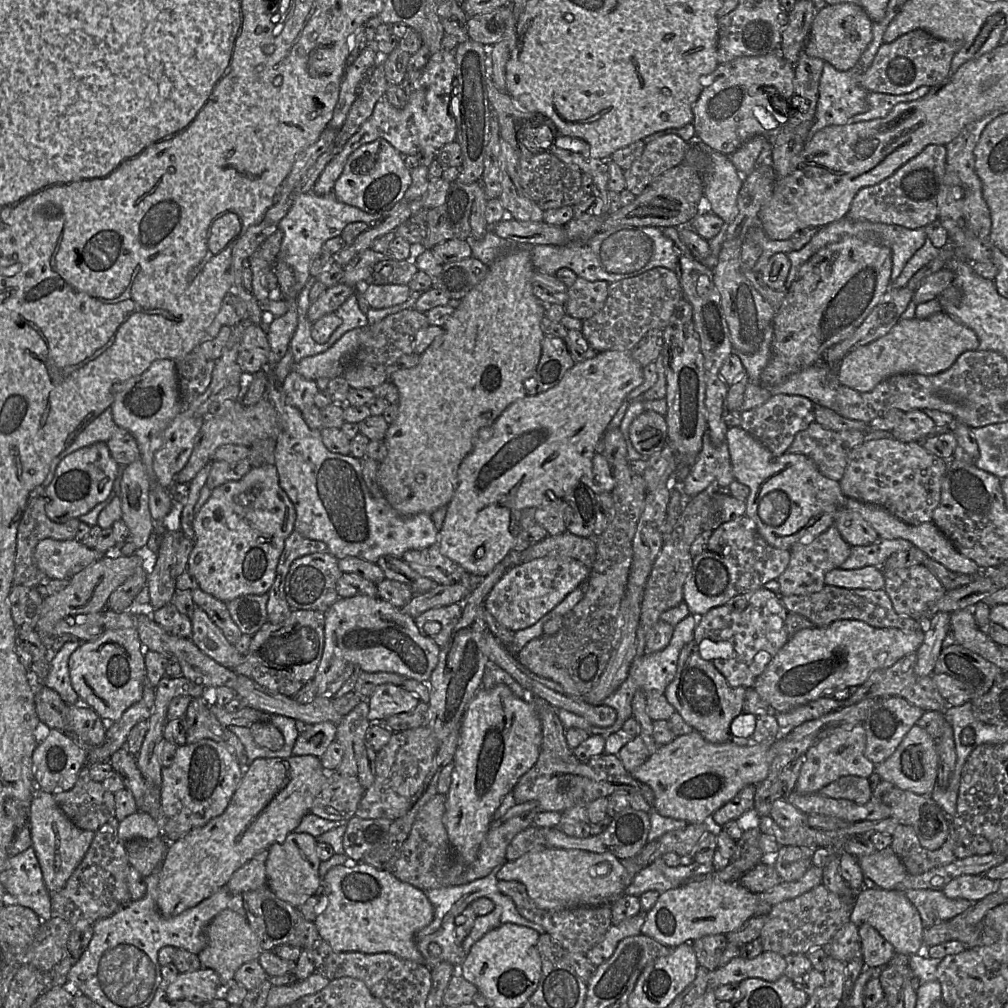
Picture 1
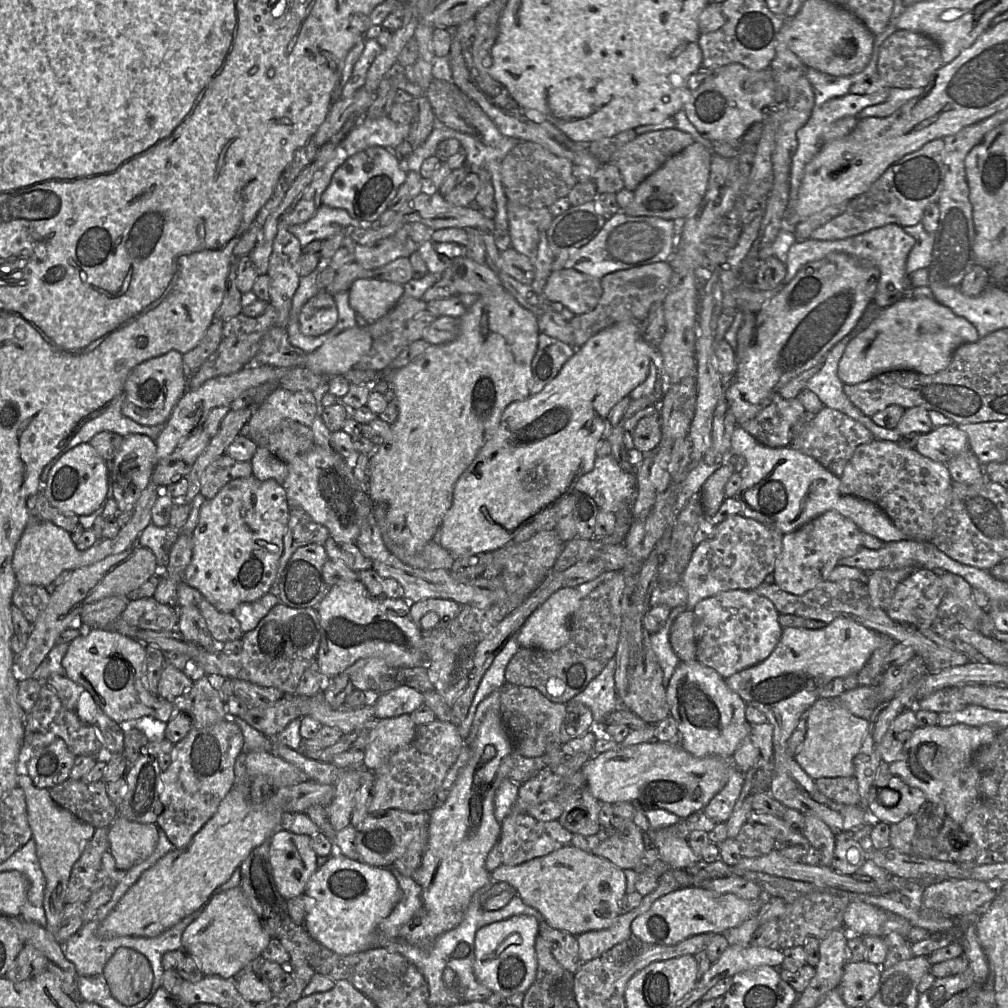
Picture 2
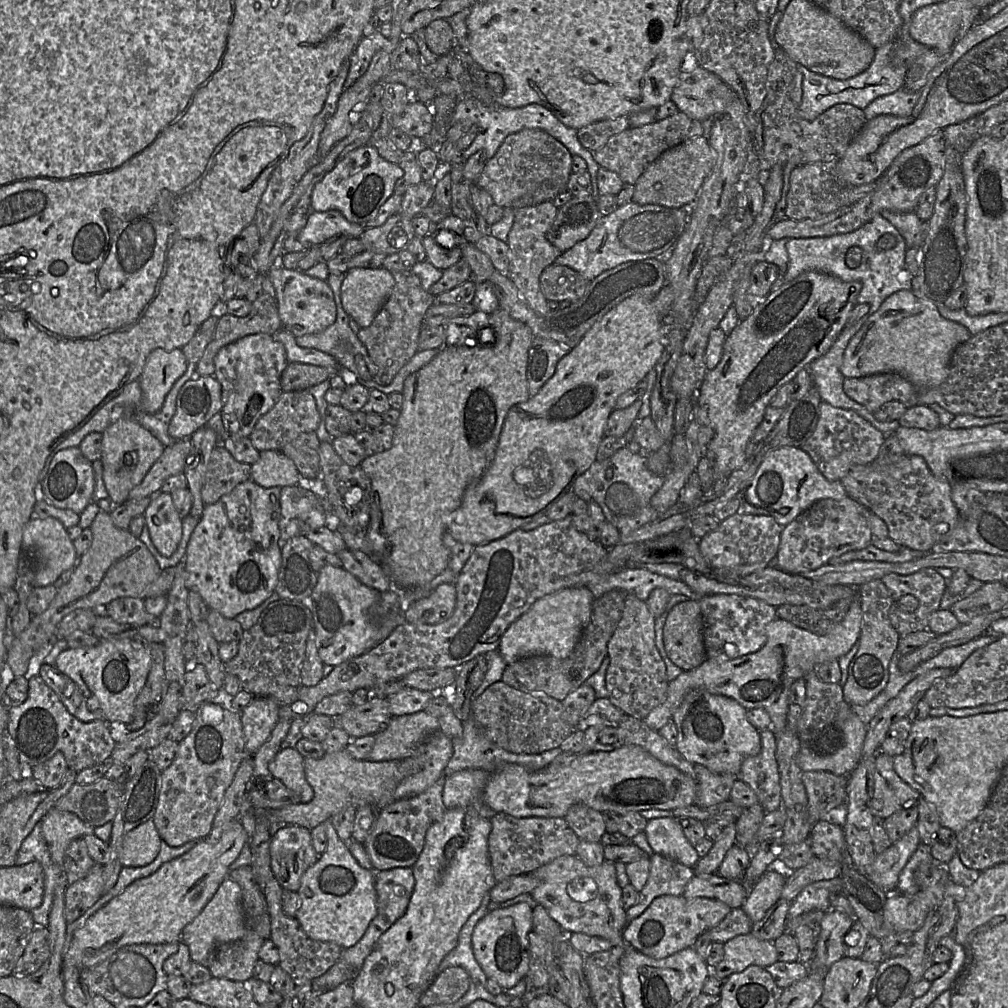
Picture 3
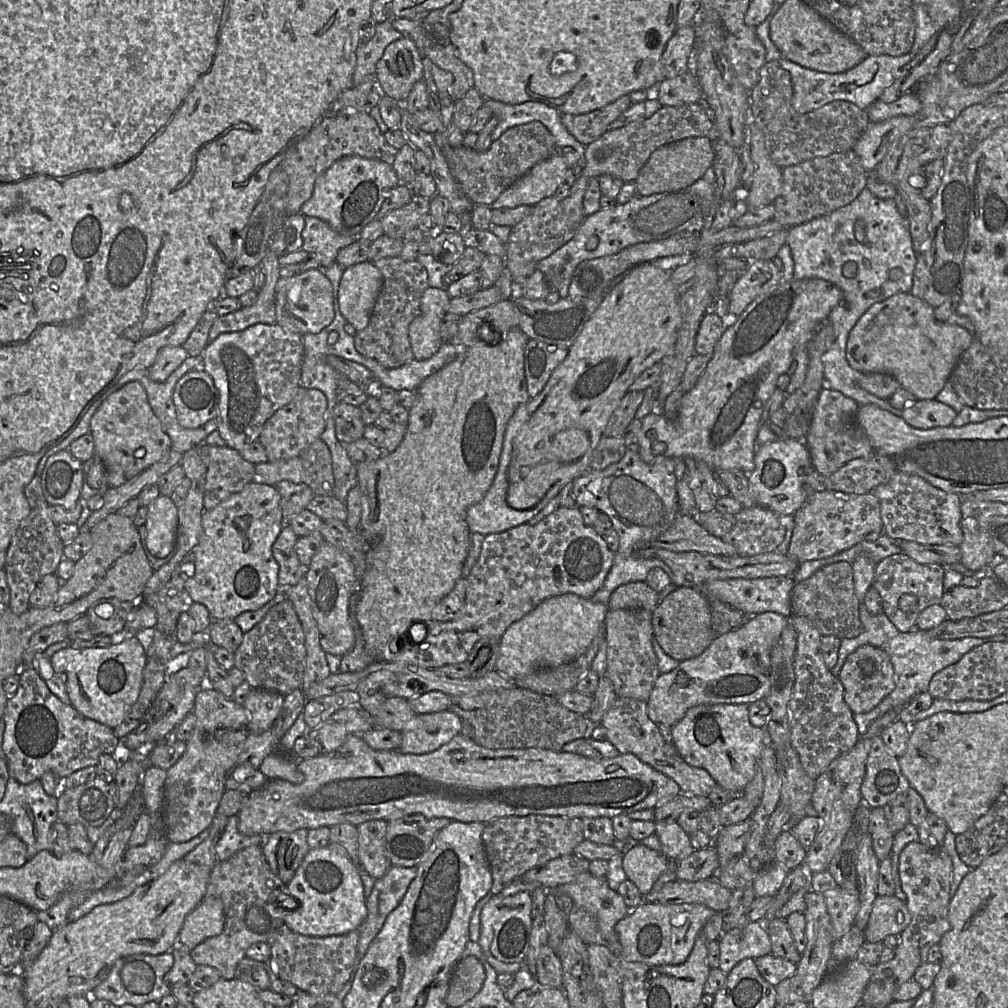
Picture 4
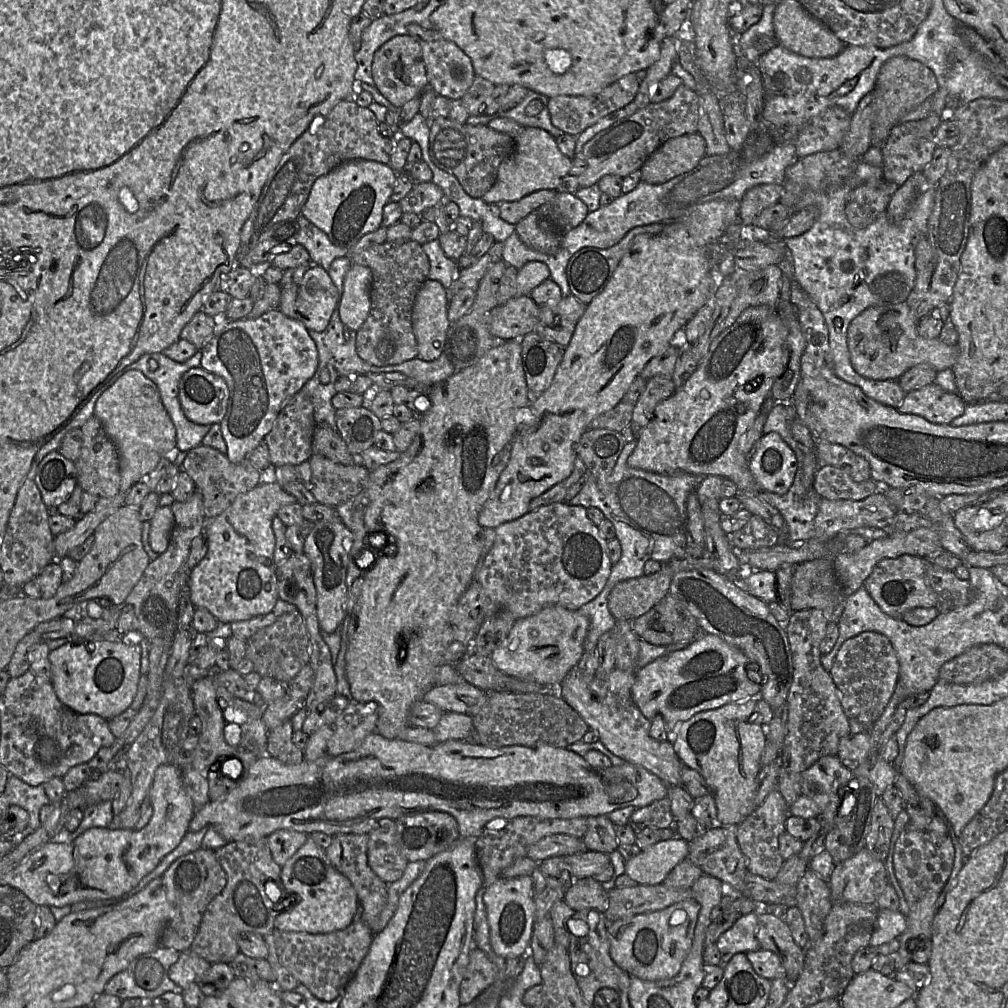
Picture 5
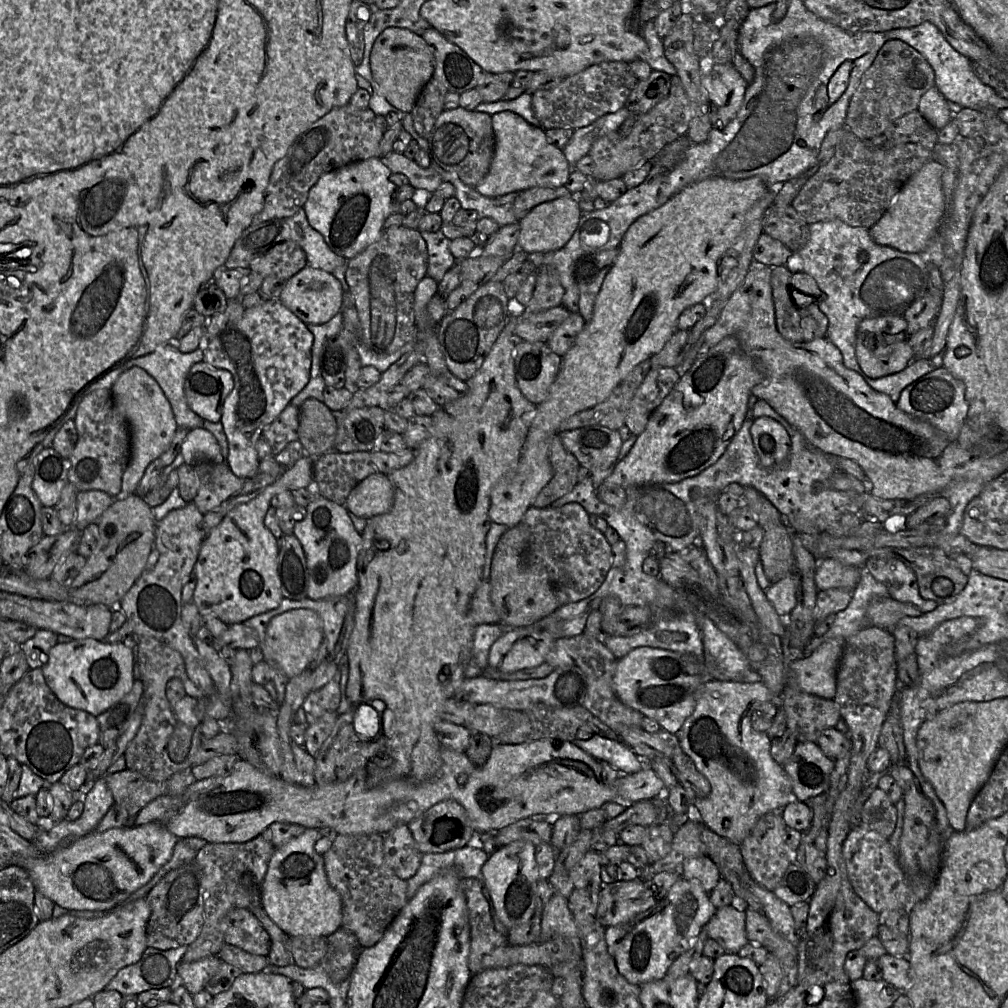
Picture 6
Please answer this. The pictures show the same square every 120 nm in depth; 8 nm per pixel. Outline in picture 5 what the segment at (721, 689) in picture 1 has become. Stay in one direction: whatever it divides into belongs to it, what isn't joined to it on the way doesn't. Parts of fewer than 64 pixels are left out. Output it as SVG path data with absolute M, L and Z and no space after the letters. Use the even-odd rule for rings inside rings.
M751 697L719 708L700 711L683 722L670 738L681 761L699 772L713 789L720 825L739 825L758 807L755 804L755 792L757 778L761 771L760 759L767 742L766 726L750 722L758 698L761 697Z

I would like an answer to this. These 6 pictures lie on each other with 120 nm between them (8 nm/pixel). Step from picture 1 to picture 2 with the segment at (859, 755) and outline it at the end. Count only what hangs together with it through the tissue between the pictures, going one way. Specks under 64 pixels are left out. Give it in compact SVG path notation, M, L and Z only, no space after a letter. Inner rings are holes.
M820 697L807 711L805 738L794 759L814 780L853 776L854 759L860 751L868 728L869 720L853 715L838 701L838 697Z

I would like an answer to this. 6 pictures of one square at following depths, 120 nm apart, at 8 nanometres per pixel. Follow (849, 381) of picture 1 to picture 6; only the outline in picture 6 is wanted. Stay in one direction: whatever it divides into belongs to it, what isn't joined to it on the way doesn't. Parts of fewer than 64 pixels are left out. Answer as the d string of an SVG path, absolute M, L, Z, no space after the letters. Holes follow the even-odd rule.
M903 315L863 319L856 332L856 357L864 374L878 379L904 370L915 359L909 344L910 336Z

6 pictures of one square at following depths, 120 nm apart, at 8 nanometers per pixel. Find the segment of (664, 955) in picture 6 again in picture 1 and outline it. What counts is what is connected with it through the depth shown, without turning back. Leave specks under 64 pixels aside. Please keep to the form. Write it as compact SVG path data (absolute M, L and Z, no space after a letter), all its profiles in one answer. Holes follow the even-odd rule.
M812 866L798 880L781 881L773 888L754 893L743 887L739 882L726 882L719 879L706 879L692 882L681 887L661 893L655 905L646 913L641 934L670 948L706 935L728 934L754 916L760 916L761 904L776 904L799 896L823 883L823 868Z

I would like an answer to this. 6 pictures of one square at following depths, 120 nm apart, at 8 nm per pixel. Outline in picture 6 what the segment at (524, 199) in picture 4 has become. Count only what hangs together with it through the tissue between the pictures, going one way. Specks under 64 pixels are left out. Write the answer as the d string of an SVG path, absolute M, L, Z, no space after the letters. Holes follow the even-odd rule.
M510 111L497 112L491 116L495 135L495 151L489 172L475 187L486 197L503 196L535 187L559 187L566 184L571 168L561 149L553 145L545 129L528 123Z

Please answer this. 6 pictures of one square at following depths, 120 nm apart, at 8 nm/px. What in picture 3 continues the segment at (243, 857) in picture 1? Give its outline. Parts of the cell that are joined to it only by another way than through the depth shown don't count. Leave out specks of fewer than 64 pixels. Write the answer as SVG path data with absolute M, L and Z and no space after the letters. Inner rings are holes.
M254 696L241 711L247 755L253 755L270 737L279 720L280 705L270 697ZM235 819L222 827L222 834L216 843L199 840L185 854L164 863L150 876L134 881L90 916L82 928L73 933L63 957L63 965L74 965L81 970L103 962L126 945L181 941L183 928L199 915L213 897L222 881L227 878L230 865L237 859L248 841L249 837L243 825L239 819Z

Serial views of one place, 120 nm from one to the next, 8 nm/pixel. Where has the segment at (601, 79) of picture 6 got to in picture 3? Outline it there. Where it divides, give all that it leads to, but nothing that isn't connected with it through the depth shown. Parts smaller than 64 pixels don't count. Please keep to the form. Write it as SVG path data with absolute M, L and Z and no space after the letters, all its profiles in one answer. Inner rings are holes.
M621 116L615 119L601 120L582 127L577 130L577 136L581 145L594 153L602 148L612 136L629 127L629 117Z

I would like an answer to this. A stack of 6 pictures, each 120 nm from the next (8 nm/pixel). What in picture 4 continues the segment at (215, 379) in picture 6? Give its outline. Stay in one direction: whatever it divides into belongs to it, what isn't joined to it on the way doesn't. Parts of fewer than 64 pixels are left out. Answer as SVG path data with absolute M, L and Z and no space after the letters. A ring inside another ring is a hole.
M202 368L184 374L176 383L173 402L177 420L184 428L198 428L218 414L219 392Z

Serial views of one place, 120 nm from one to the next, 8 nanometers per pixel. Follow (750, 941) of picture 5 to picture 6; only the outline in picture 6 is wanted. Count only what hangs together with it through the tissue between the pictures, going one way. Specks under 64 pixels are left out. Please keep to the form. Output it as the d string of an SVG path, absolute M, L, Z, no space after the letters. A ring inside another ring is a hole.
M732 904L717 909L703 929L709 938L724 948L725 953L738 954L749 942L745 911L739 911Z

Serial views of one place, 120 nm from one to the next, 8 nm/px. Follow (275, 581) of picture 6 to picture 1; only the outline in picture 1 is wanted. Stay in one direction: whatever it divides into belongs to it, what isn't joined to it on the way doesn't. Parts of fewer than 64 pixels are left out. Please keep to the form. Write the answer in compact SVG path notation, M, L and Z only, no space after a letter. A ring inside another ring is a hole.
M252 467L240 480L224 483L211 490L207 501L194 515L194 545L186 571L196 579L199 589L223 602L245 595L265 594L274 582L278 561L286 539L294 530L295 519L294 506L279 486L276 467Z

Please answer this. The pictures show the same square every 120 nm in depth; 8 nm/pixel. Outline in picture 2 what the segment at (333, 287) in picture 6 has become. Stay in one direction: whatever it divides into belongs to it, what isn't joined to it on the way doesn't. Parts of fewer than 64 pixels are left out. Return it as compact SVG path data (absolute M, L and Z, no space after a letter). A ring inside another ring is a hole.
M319 291L302 307L299 315L300 331L306 336L320 336L331 330L338 321L338 310L333 296Z

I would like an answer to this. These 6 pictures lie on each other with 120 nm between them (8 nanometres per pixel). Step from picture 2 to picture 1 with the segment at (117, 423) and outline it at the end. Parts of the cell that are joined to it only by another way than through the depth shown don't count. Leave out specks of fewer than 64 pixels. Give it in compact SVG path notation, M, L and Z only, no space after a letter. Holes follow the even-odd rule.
M111 407L105 409L92 422L90 422L74 441L58 456L60 462L74 451L90 446L97 442L107 442L112 438L123 437L127 430L119 427L113 420Z

